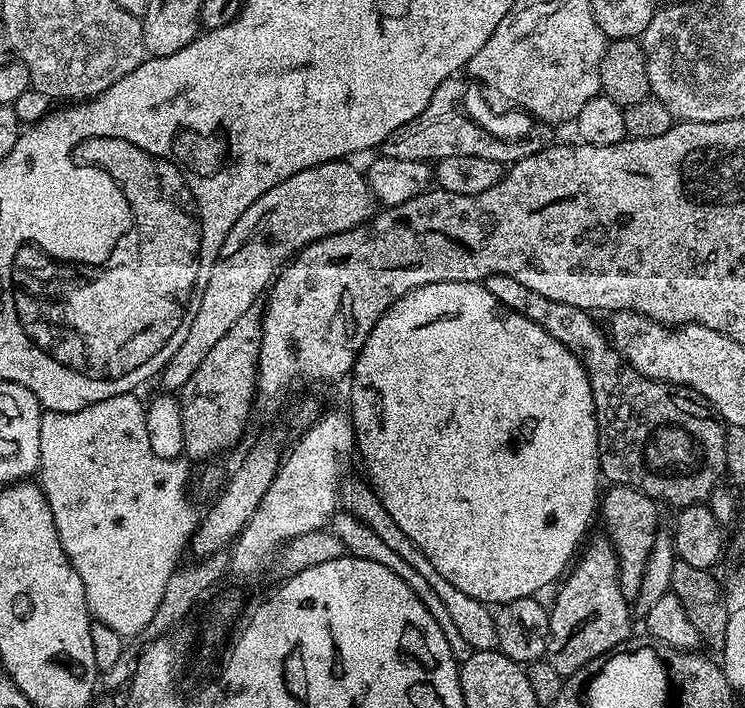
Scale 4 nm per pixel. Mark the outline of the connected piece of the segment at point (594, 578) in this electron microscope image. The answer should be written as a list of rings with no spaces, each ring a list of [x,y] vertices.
[[[604,538],[586,548],[559,585],[560,593],[550,604],[548,614],[550,634],[546,659],[565,678],[591,660],[600,660],[619,649],[623,645],[620,643],[631,634],[634,622],[629,597],[620,583],[620,561],[615,548]]]

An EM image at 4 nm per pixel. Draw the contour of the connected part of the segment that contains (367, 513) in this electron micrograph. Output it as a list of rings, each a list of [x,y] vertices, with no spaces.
[[[362,484],[362,486],[350,486],[345,492],[343,489],[340,502],[345,511],[350,513],[351,516],[358,517],[366,527],[374,530],[384,546],[393,550],[394,554],[397,554],[398,557],[405,559],[433,587],[434,594],[437,594],[438,598],[445,603],[450,618],[456,624],[457,629],[462,634],[462,638],[465,639],[469,649],[478,652],[490,652],[496,648],[496,617],[493,609],[489,605],[482,603],[478,598],[470,598],[470,594],[465,594],[464,591],[458,590],[458,586],[451,585],[446,578],[442,577],[442,574],[438,573],[438,570],[418,550],[414,542],[411,542],[410,538],[407,538],[394,518],[391,518],[390,514],[387,513],[386,508],[382,506],[371,487]]]

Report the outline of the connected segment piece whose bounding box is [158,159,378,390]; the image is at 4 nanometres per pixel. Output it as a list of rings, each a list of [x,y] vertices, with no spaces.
[[[347,159],[310,166],[266,190],[266,194],[262,194],[262,198],[234,222],[234,230],[226,234],[226,242],[206,281],[198,314],[194,314],[194,322],[190,322],[190,331],[158,377],[158,383],[164,387],[161,389],[179,390],[190,382],[194,370],[198,370],[210,349],[226,335],[234,322],[238,322],[238,318],[242,318],[242,314],[246,314],[246,310],[257,307],[256,299],[269,291],[278,273],[297,252],[315,240],[365,224],[377,208],[365,173]]]

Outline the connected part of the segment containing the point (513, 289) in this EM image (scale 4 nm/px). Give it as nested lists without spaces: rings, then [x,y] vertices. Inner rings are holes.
[[[490,274],[482,282],[506,310],[514,310],[530,318],[542,330],[546,330],[566,350],[570,350],[586,370],[590,390],[596,407],[596,433],[600,443],[600,470],[609,485],[630,486],[661,505],[669,504],[672,510],[689,508],[691,504],[707,501],[711,491],[726,476],[726,425],[712,410],[706,398],[699,396],[692,388],[678,388],[660,380],[648,380],[635,372],[615,348],[612,347],[605,329],[596,325],[597,317],[578,306],[566,306],[562,302],[550,302],[534,290],[526,290],[522,282],[506,274]]]

